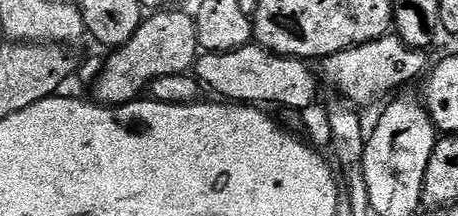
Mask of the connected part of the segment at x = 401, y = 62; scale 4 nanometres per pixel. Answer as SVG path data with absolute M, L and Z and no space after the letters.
M386 36L379 40L371 40L367 44L352 46L343 52L335 52L320 63L319 74L324 81L326 78L337 89L335 91L340 97L362 104L362 102L373 102L384 94L392 95L397 92L392 90L415 81L421 73L424 75L431 66L429 56L424 50L408 46L402 38Z

